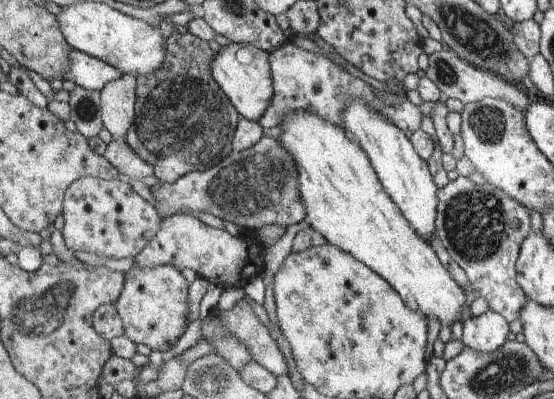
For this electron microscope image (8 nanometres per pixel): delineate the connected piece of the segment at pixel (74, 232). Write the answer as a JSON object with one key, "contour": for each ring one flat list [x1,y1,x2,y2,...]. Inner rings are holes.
{"contour":[[95,177,78,178,66,190,62,214,64,220,62,235,68,248,109,258,137,258,158,234,162,222,166,220,163,211,159,214,156,202,148,202,147,198,143,198,143,194,135,192,127,179,120,181,118,178,110,181]]}

